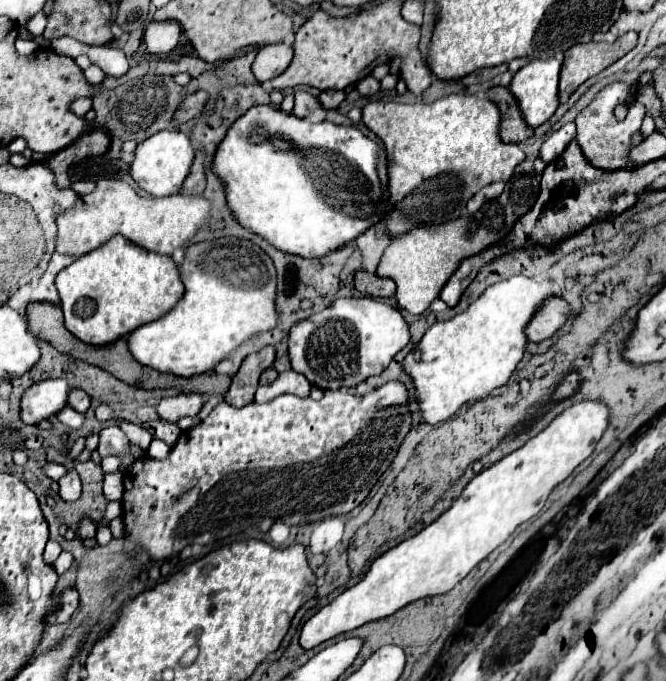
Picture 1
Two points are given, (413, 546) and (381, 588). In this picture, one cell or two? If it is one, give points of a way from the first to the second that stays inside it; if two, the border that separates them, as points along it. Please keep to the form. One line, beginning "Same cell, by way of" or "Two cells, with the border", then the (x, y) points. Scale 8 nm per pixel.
Same cell, by way of (404, 569), (388, 584)

